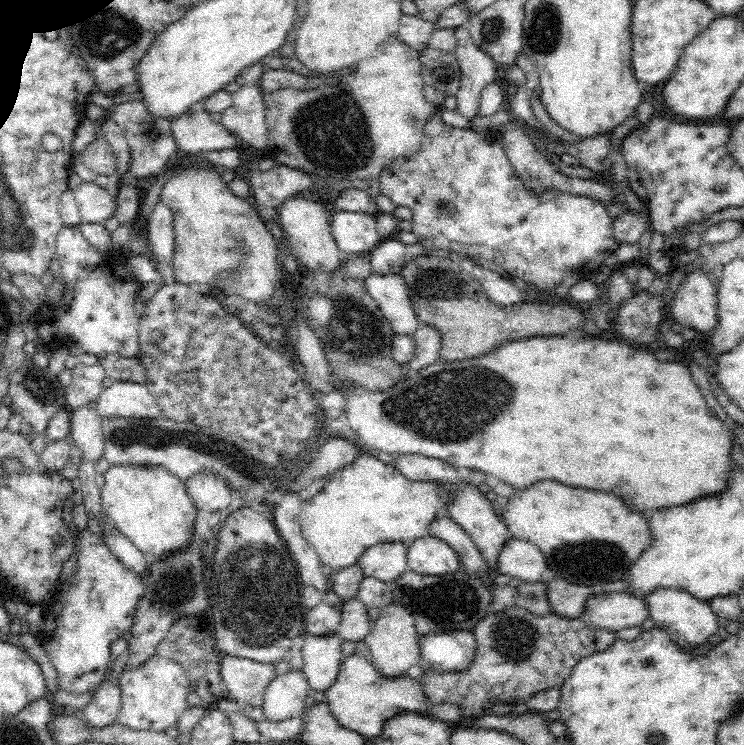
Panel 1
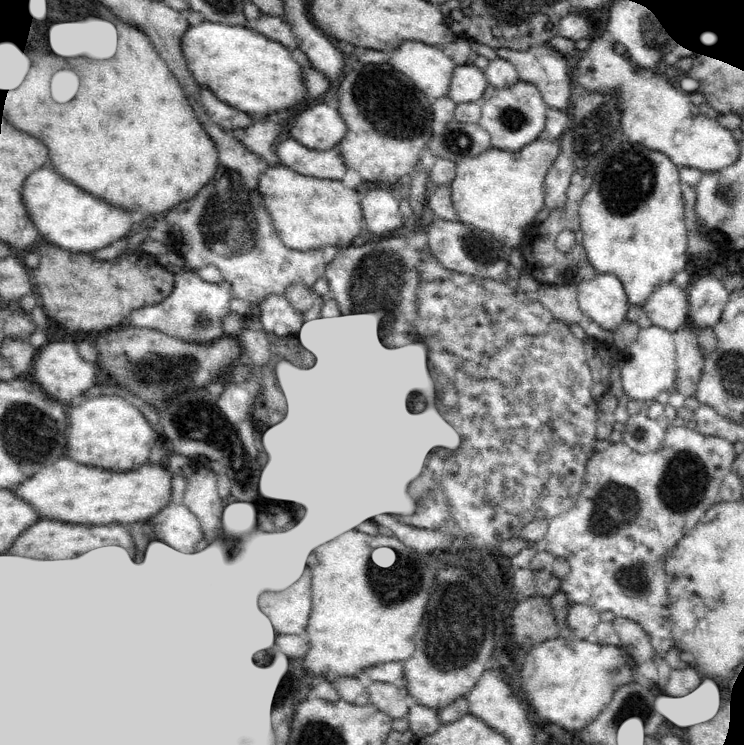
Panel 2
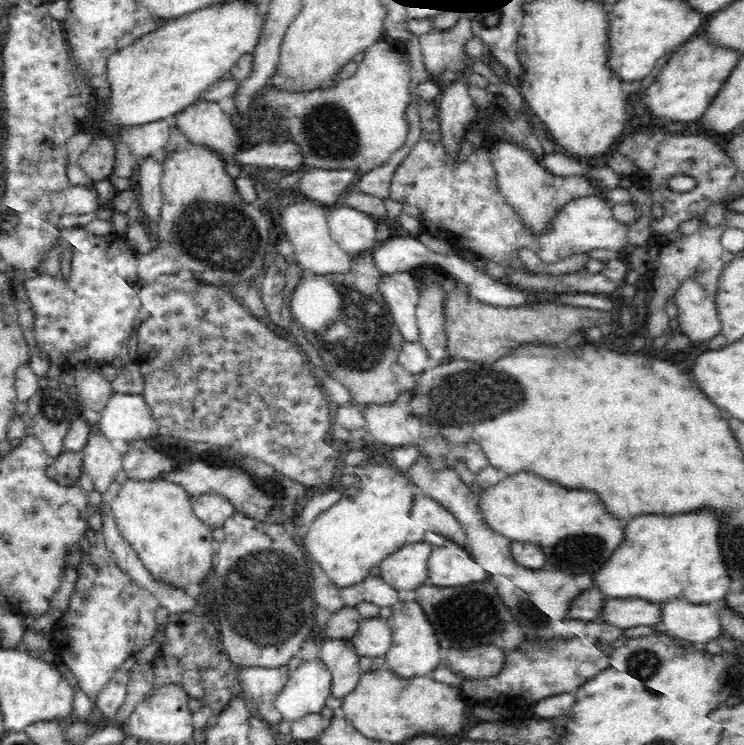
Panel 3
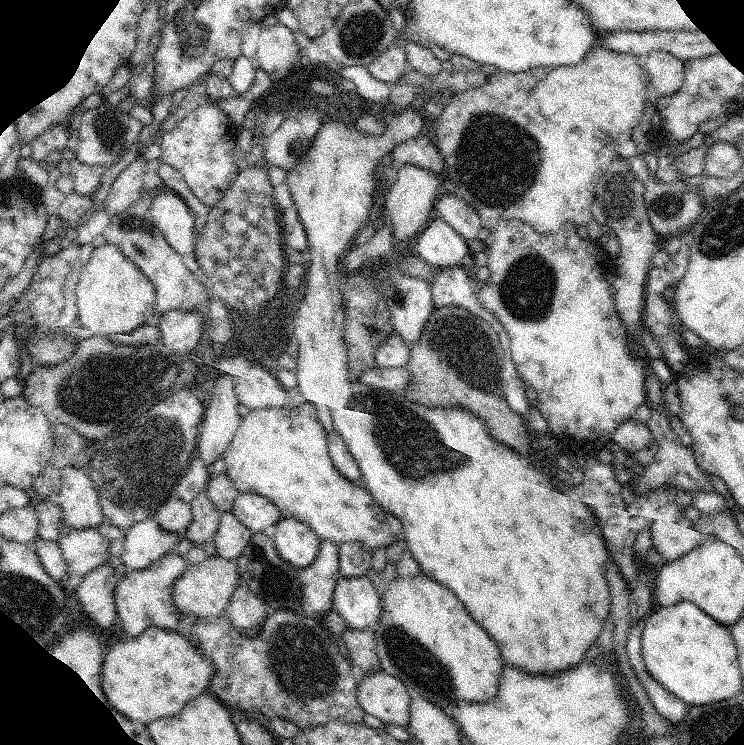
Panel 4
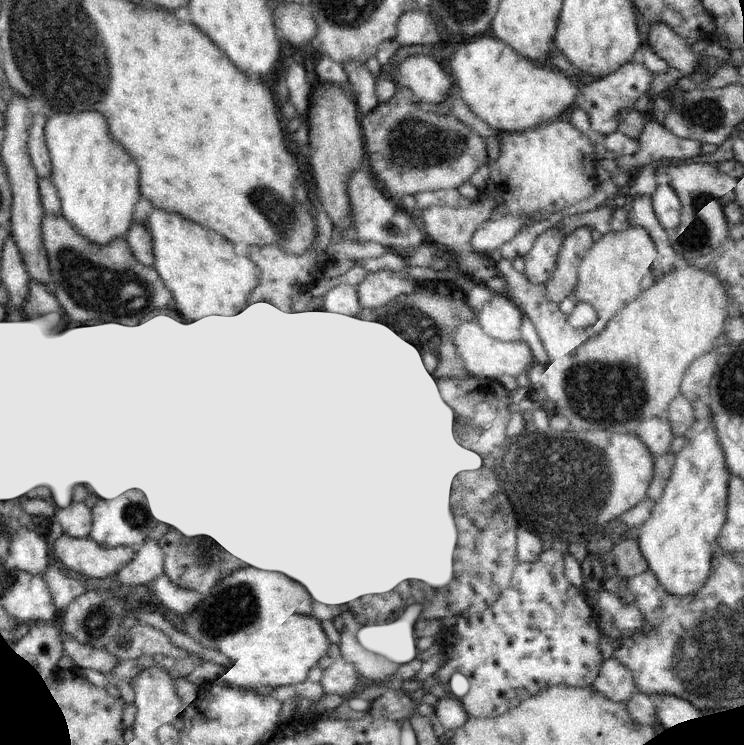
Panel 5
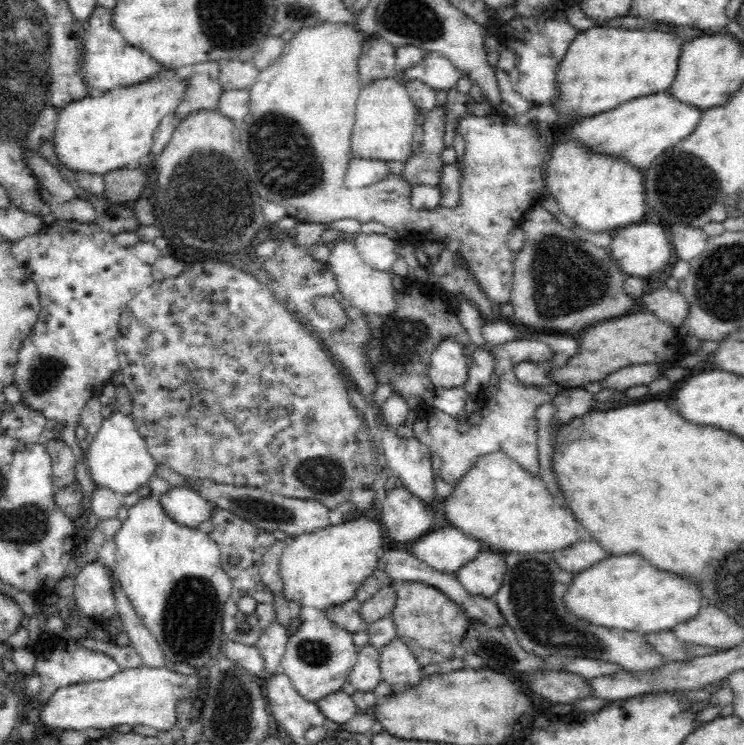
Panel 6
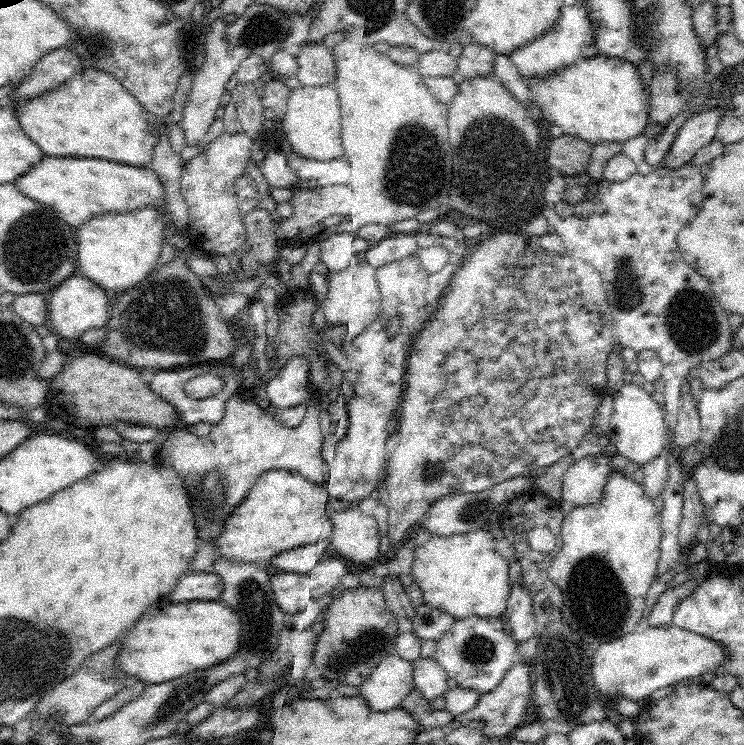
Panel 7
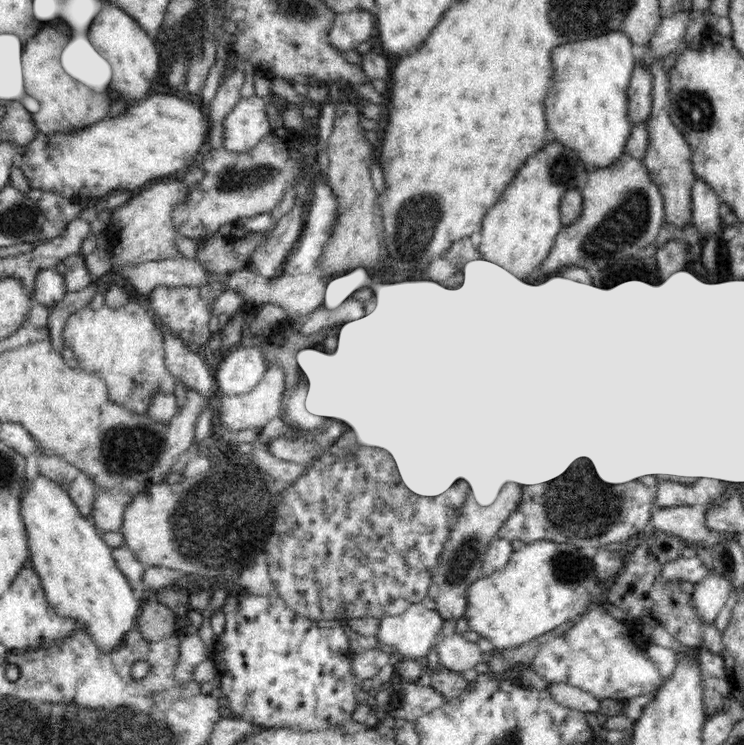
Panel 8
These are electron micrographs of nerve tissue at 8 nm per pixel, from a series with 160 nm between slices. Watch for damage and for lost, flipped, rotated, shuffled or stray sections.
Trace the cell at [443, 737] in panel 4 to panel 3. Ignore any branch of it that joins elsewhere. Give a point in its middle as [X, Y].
[690, 623]

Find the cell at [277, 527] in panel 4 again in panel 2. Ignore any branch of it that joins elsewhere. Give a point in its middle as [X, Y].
[322, 127]

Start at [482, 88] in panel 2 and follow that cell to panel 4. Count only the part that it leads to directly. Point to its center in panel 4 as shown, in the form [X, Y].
[147, 542]

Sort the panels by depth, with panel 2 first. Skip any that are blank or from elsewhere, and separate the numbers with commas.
2, 7, 6, 5, 8, 3, 1, 4

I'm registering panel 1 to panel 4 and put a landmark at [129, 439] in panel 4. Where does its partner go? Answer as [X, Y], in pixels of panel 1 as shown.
[229, 594]

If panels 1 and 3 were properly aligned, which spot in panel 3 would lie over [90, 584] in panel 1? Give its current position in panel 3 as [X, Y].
[98, 590]

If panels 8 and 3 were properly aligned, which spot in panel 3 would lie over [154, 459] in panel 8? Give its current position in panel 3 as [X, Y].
[265, 154]

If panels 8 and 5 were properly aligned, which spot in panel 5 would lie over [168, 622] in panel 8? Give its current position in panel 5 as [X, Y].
[625, 566]

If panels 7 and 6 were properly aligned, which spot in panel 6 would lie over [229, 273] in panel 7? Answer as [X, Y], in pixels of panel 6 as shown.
[495, 256]

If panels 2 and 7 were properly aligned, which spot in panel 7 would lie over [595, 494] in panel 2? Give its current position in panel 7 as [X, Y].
[608, 296]

